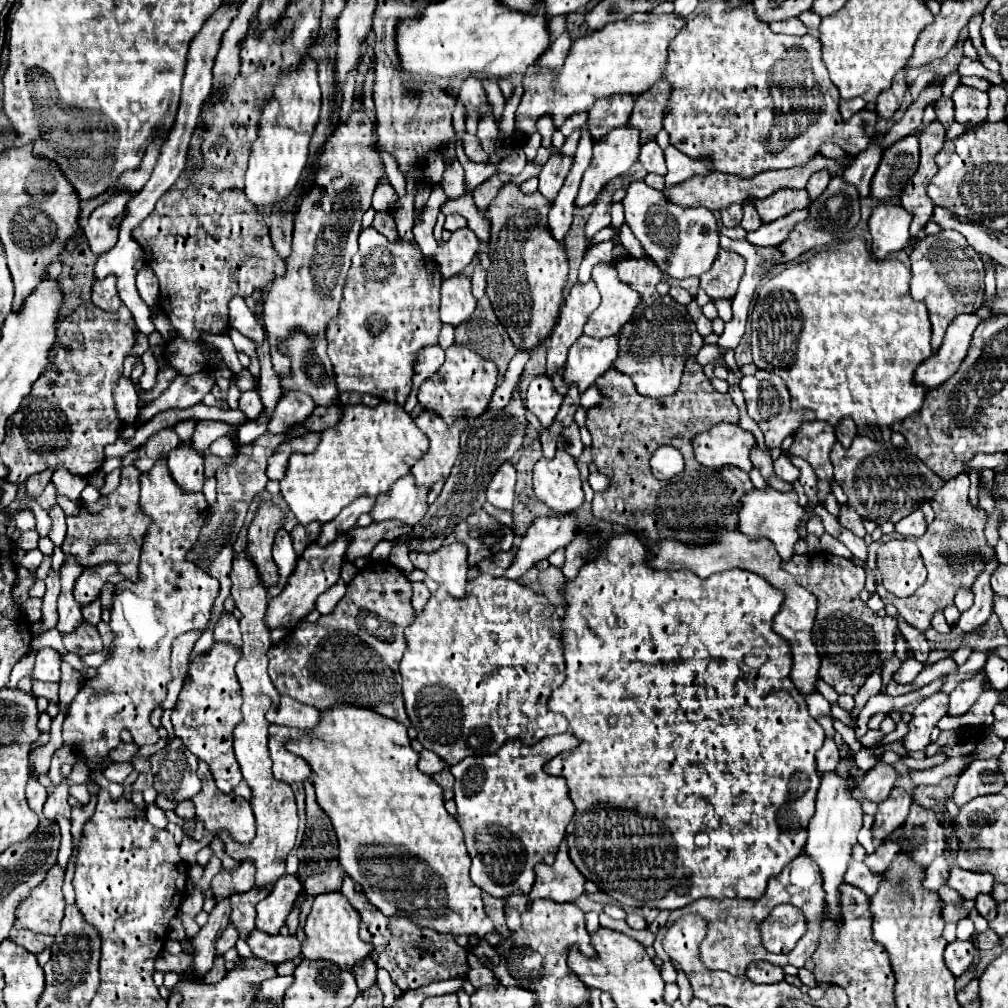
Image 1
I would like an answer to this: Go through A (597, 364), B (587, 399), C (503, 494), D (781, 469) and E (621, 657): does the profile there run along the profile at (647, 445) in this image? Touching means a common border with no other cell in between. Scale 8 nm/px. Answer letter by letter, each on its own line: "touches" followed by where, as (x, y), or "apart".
A: touches (602, 374)
B: touches (600, 397)
C: apart
D: apart
E: touches (637, 537)

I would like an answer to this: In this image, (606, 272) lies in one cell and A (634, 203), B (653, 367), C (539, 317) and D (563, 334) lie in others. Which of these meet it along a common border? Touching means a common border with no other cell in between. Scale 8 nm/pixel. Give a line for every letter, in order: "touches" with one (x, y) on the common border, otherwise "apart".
A: apart
B: touches (632, 288)
C: apart
D: touches (597, 306)

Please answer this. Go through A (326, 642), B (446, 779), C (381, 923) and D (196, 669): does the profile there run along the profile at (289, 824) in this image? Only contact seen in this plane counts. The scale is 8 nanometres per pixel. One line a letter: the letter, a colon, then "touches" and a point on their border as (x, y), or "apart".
A: touches (269, 674)
B: apart
C: apart
D: touches (240, 717)

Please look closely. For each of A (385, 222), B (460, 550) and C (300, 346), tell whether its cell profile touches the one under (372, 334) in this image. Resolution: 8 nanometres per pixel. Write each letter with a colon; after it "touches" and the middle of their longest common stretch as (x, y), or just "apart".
A: touches (384, 235)
B: apart
C: touches (332, 364)

